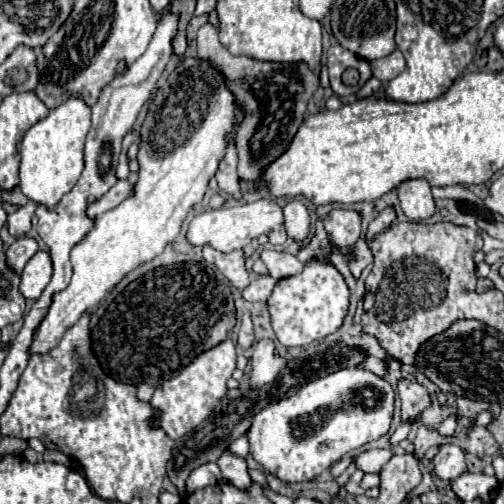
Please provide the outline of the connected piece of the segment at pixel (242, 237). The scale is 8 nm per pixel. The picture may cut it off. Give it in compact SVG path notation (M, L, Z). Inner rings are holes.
M260 198L256 202L248 202L248 204L238 204L238 206L224 206L218 210L208 210L204 214L194 216L194 220L190 222L188 228L188 240L190 244L196 246L204 246L210 244L212 248L220 250L220 252L232 252L232 250L240 250L246 244L250 244L254 238L266 234L270 244L280 246L286 242L286 230L284 230L284 214L282 214L282 206L276 204L270 198Z

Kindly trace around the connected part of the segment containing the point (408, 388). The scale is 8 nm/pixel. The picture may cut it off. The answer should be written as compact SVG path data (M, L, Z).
M410 380L398 382L398 394L402 400L402 420L418 416L422 410L426 410L432 404L432 396L426 386Z

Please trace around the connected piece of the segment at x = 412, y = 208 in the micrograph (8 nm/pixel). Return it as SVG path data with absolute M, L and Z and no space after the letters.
M422 178L402 182L398 188L398 198L404 214L412 222L428 222L436 212L436 202L430 184Z

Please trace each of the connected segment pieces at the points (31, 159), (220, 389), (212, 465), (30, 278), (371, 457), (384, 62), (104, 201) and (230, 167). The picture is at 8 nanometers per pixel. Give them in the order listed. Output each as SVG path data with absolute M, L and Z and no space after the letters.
M68 98L26 132L20 146L20 190L28 200L44 208L56 208L60 198L74 188L84 168L82 148L90 124L90 108L84 100Z
M224 340L218 346L210 348L208 352L202 352L192 360L176 378L164 382L160 388L156 388L150 404L156 412L160 412L160 426L164 432L178 440L184 434L192 432L192 428L198 428L216 408L220 398L224 398L224 392L228 392L228 380L232 378L232 372L236 370L236 350L232 340Z
M208 462L208 464L202 464L200 468L194 468L186 480L186 494L194 492L194 490L200 490L204 486L210 486L210 484L218 484L222 480L222 472L218 468L216 462Z
M36 252L30 262L26 264L24 272L22 272L22 284L20 284L20 292L26 298L38 300L40 294L44 292L44 288L48 286L52 278L52 258L48 256L48 252Z
M366 450L356 456L356 466L368 474L378 474L380 468L392 458L390 450Z
M394 50L390 56L380 58L380 60L374 60L370 64L372 64L374 76L378 80L382 80L382 82L388 82L388 80L396 78L406 68L406 62L404 62L404 56L402 56L400 50Z
M118 180L116 186L104 198L100 198L98 202L88 206L88 216L96 218L96 216L108 212L108 210L116 208L116 204L124 202L128 196L132 196L132 182L130 180Z
M228 134L228 148L226 148L226 154L224 158L220 160L220 166L218 166L218 172L216 172L216 180L218 180L218 186L232 194L234 198L240 198L240 188L230 188L234 182L238 182L238 174L236 174L236 146L234 146L234 138L232 134Z

